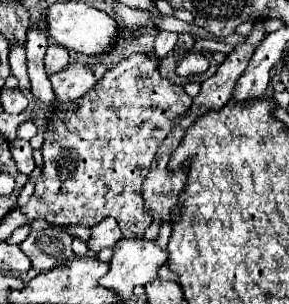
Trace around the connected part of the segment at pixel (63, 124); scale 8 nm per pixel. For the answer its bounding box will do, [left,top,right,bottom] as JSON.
[21,54,193,238]

